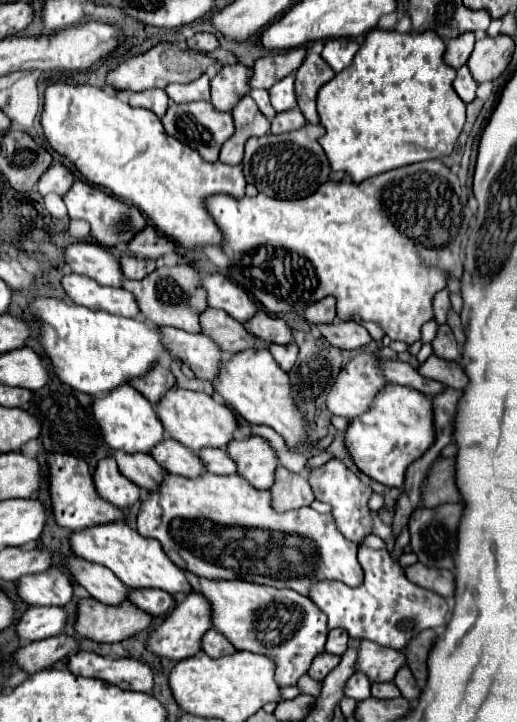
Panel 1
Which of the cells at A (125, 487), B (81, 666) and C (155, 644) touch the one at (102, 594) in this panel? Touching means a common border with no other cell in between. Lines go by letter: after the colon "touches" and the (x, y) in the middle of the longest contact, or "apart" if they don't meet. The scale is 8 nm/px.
A: apart
B: apart
C: apart

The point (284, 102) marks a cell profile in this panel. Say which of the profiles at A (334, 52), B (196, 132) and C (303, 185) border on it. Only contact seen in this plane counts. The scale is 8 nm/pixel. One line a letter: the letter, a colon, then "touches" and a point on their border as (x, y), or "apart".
A: apart
B: apart
C: apart

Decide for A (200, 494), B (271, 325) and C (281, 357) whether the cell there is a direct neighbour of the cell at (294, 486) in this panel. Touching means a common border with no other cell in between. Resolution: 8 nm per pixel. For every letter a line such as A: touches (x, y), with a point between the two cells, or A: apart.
A: touches (283, 511)
B: apart
C: apart

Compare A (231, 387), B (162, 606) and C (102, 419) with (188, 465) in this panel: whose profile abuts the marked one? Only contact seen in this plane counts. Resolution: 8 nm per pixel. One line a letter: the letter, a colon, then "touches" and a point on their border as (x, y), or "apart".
A: apart
B: apart
C: touches (156, 443)

